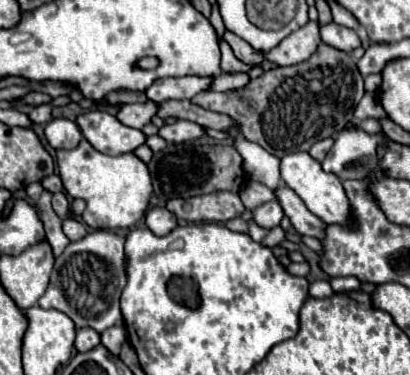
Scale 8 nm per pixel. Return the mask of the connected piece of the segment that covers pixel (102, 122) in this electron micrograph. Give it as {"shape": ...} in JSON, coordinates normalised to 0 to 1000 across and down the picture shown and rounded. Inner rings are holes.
{"shape":[[[217,293],[188,315],[202,363],[251,411],[305,411],[329,405],[354,384],[359,363],[339,341],[315,341],[261,293]]]}

